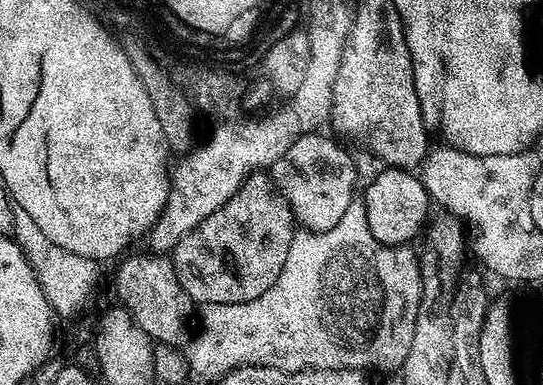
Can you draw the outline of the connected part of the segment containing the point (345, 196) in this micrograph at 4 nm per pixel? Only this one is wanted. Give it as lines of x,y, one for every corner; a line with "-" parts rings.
322,132
300,136
272,167
272,181
290,206
299,227
313,226
316,232
331,230
348,212
354,194
354,162
342,146
337,146

